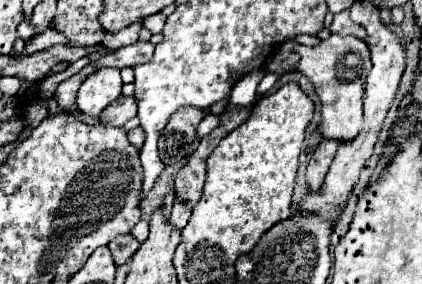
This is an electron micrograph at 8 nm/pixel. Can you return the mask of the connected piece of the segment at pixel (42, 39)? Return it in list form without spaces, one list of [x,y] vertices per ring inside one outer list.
[[[47,29],[47,31],[43,31],[43,33],[39,33],[37,37],[33,37],[33,39],[29,39],[27,43],[25,43],[25,49],[23,49],[23,53],[21,55],[31,55],[31,53],[35,53],[35,51],[41,51],[41,49],[47,49],[47,47],[51,47],[51,45],[57,45],[57,43],[67,43],[67,37],[63,35],[63,33],[59,33],[59,31],[55,31],[55,29]]]

